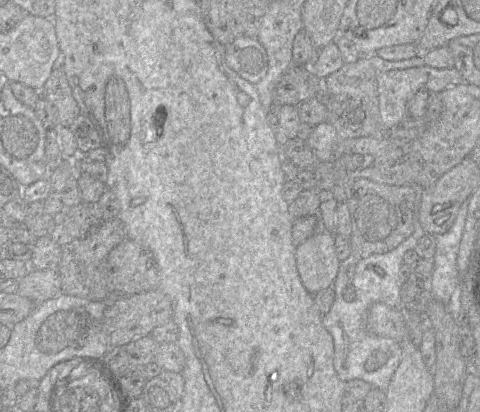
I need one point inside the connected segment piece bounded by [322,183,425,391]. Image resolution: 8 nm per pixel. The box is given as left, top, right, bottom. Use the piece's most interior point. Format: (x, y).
(361, 282)

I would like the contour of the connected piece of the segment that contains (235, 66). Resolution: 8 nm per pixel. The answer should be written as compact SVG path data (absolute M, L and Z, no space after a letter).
M237 37L225 46L225 59L234 72L252 84L257 84L268 70L266 50L257 38Z

